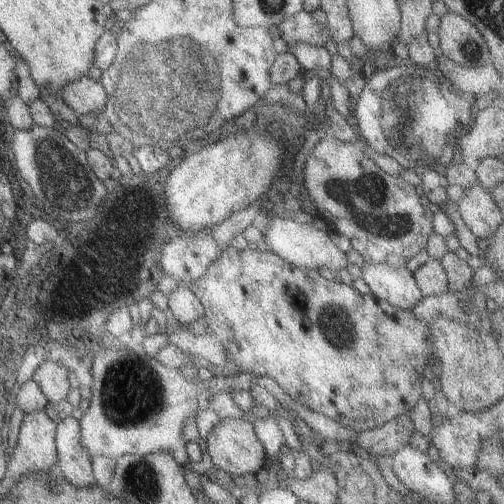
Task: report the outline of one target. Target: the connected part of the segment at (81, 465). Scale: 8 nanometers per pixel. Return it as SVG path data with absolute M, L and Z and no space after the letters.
M69 416L57 422L54 444L57 462L53 469L61 473L61 476L73 486L85 488L85 486L93 484L90 457L85 454L85 450L79 444L77 420Z

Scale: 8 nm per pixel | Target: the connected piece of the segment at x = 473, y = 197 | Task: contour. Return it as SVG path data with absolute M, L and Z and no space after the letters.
M476 181L463 189L463 197L457 204L457 211L465 226L473 233L475 239L491 240L502 220L500 209Z

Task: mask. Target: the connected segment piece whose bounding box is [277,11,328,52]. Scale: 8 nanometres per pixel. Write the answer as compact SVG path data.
M300 11L289 19L283 20L278 26L280 38L287 46L287 52L295 42L305 42L314 46L323 46L328 33L309 13Z

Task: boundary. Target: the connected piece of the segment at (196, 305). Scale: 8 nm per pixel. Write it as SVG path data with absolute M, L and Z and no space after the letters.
M181 285L167 296L167 307L171 314L182 326L189 325L195 320L201 320L204 311L200 301L190 290L189 286Z

